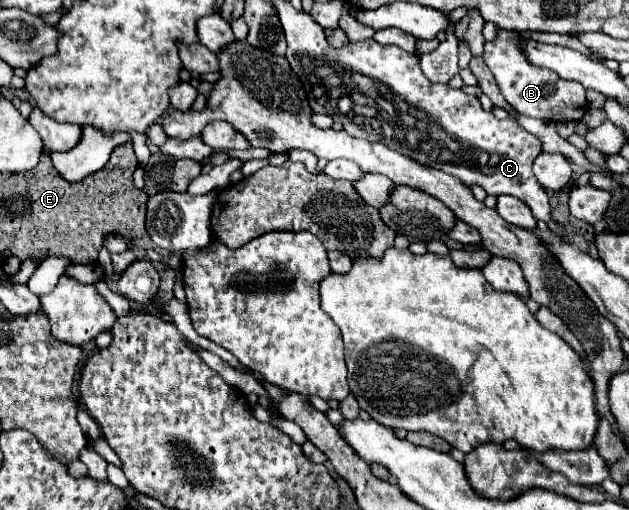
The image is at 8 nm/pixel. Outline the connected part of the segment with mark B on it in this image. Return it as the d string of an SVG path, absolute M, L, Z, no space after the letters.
M498 30L496 38L484 44L484 56L482 56L486 66L496 76L496 82L506 102L522 116L546 122L582 120L588 110L584 86L570 80L562 80L560 76L556 76L556 72L548 72L548 68L532 68L532 64L524 60L524 54L518 50L518 46L510 42L510 36L516 34L510 30Z

